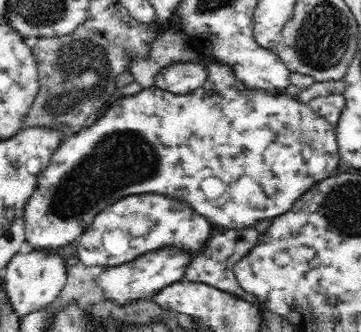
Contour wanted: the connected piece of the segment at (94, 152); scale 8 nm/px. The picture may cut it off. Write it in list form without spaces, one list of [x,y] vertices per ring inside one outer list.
[[[209,57],[203,58],[208,70],[208,78],[195,91],[185,95],[175,95],[153,86],[152,88],[142,88],[135,95],[121,96],[121,101],[115,101],[113,105],[109,106],[109,109],[97,119],[97,123],[91,125],[89,129],[85,129],[85,132],[67,137],[62,145],[54,150],[50,157],[49,167],[40,173],[37,187],[23,209],[26,242],[31,244],[33,249],[46,251],[47,248],[57,249],[69,245],[81,236],[84,228],[91,225],[99,211],[124,197],[146,193],[157,193],[185,202],[199,215],[206,217],[211,225],[223,227],[223,231],[253,227],[261,219],[273,219],[287,213],[309,188],[312,188],[318,181],[335,175],[340,155],[336,129],[332,124],[314,113],[308,103],[296,101],[295,96],[275,94],[275,91],[267,89],[251,90],[237,79],[237,76],[233,75],[233,70],[229,68],[229,65]]]

